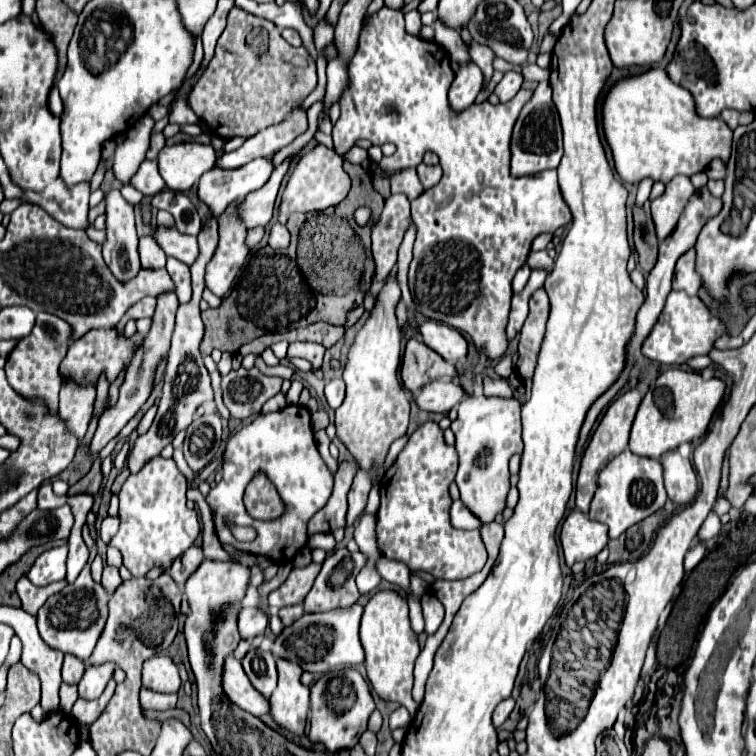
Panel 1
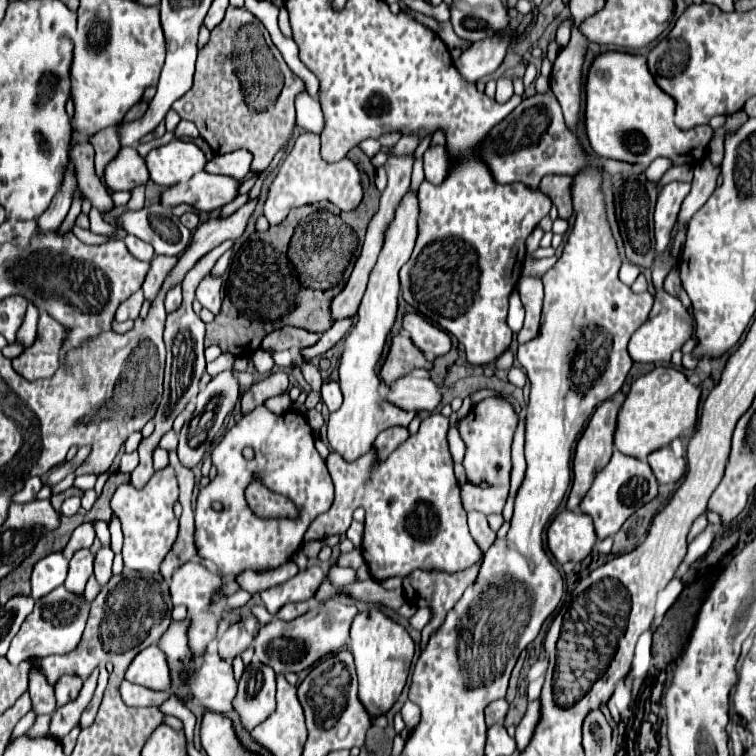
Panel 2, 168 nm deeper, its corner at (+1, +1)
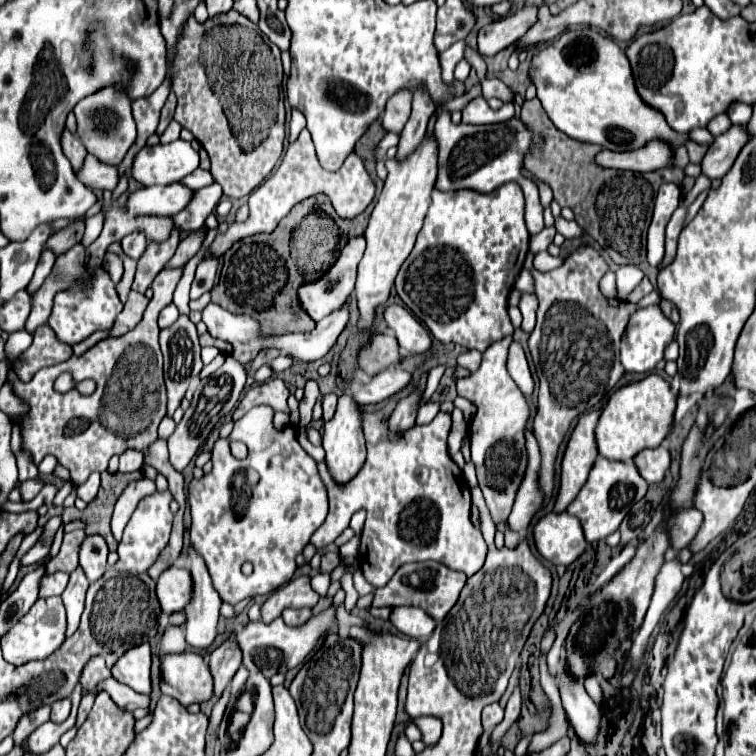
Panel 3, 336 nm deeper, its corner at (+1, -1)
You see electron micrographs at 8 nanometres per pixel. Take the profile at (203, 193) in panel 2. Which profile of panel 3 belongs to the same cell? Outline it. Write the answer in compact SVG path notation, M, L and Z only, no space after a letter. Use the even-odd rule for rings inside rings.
M171 183L167 187L143 187L139 191L129 193L129 201L125 209L129 213L173 217L175 213L183 211L193 197L195 191L183 183Z

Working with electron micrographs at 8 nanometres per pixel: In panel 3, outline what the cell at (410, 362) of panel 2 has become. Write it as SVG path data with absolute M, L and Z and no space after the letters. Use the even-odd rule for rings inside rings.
M375 333L369 345L365 345L359 353L359 367L371 377L375 377L379 371L391 365L399 365L401 361L403 357L399 353L397 339L385 333Z

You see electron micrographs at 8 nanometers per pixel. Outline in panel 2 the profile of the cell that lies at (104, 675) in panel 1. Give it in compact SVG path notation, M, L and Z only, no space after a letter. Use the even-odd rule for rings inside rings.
M95 669L85 681L83 681L83 689L79 693L79 697L63 707L59 707L53 715L51 715L51 723L49 723L49 735L53 739L63 739L77 723L79 723L79 717L83 713L83 709L89 705L91 697L93 697L93 691L95 691L95 685L97 685L97 675L99 671Z

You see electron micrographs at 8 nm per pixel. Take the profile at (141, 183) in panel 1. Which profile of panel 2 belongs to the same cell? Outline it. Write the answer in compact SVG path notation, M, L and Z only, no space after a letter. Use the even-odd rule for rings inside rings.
M125 147L107 163L103 179L111 191L131 191L135 185L149 181L149 171L145 159L133 147Z

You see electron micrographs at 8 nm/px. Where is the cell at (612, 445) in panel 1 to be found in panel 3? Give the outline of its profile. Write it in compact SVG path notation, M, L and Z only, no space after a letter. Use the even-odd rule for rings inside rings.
M591 411L583 419L579 419L577 427L571 433L571 439L567 443L563 463L561 463L561 487L555 501L553 511L567 511L575 495L585 485L589 471L593 469L599 451L597 451L597 439L595 439L595 427L599 421L601 411Z

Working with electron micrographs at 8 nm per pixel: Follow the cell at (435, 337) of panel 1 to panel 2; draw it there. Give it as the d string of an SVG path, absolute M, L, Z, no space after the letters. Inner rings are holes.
M405 313L403 329L409 333L411 341L419 351L423 351L427 361L433 361L439 355L445 355L451 349L449 335L437 325L429 323L419 313Z

